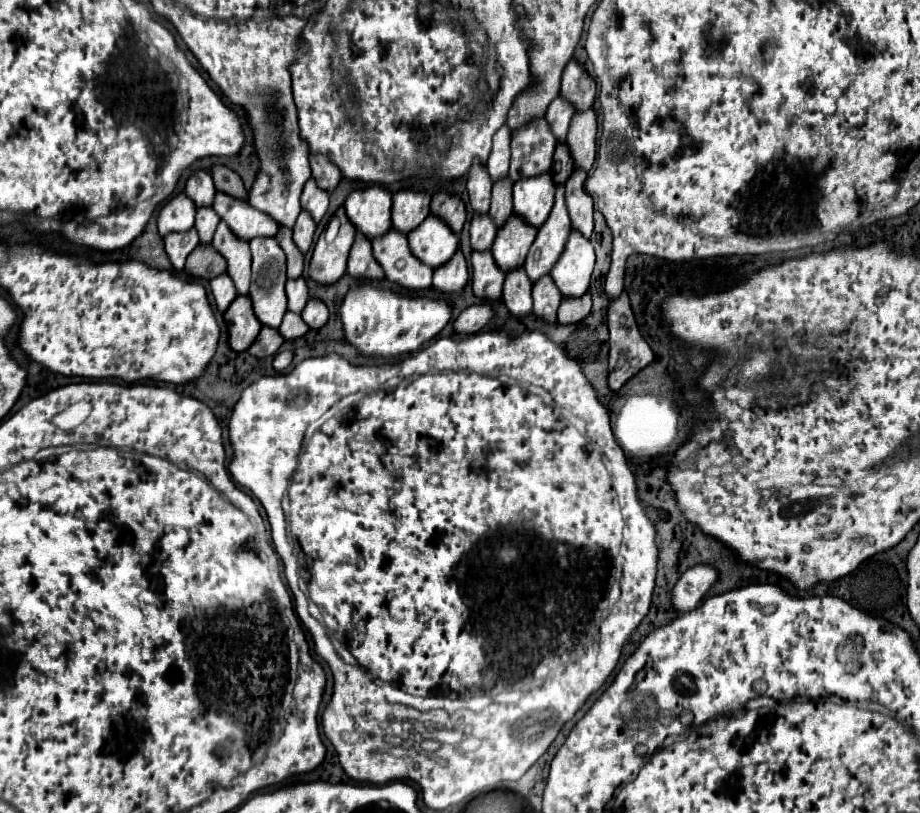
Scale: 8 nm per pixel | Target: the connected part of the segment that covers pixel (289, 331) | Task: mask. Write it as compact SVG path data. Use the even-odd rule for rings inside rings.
M287 312L281 326L279 326L279 332L283 334L285 340L301 338L307 334L307 330L309 330L309 326L303 322L303 318L299 314L293 314L293 312Z

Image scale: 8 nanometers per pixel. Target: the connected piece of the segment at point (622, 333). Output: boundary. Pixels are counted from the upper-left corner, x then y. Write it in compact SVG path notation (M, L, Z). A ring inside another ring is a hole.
M621 292L619 298L609 302L607 310L607 324L609 324L609 388L619 390L631 376L635 376L639 370L643 370L649 362L653 362L653 350L645 342L645 338L639 332L631 302L627 292Z

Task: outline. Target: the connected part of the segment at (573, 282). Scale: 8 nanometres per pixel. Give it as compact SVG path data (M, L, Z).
M579 230L569 234L563 254L551 268L551 278L565 298L577 298L589 290L591 272L595 266L595 250Z

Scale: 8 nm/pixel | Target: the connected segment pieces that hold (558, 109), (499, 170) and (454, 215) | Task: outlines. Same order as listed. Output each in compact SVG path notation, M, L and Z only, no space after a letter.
M557 96L557 98L549 104L549 108L547 108L547 112L545 112L545 118L549 120L551 130L553 130L553 134L557 136L559 142L565 142L565 134L567 134L569 120L571 120L573 114L575 114L573 104L569 104L563 96Z
M503 124L495 136L493 136L493 148L491 148L491 154L489 154L489 160L487 160L487 170L495 180L507 176L507 170L509 170L509 140L511 140L511 130L507 124Z
M449 192L433 194L431 212L437 214L439 218L443 218L455 234L461 232L461 228L465 224L465 204L463 204L461 196L449 194Z

